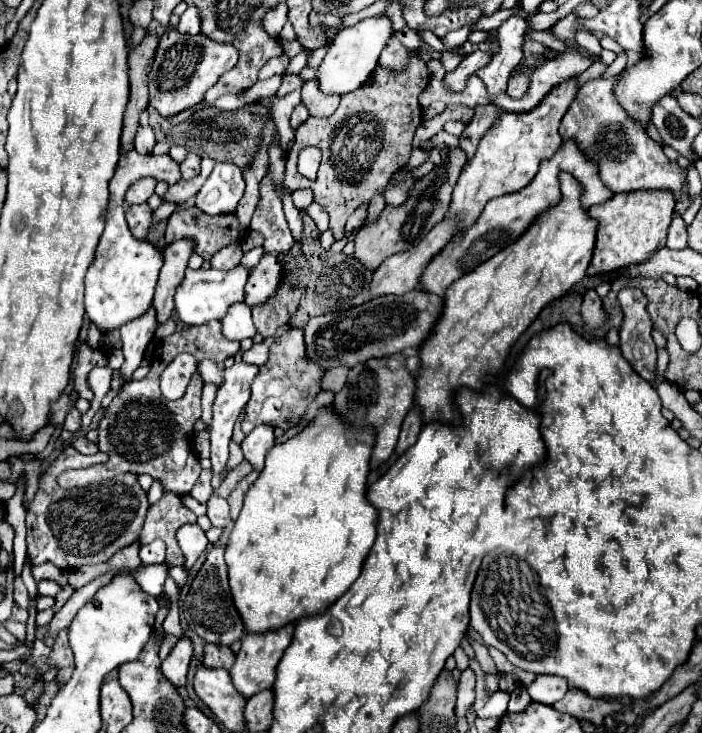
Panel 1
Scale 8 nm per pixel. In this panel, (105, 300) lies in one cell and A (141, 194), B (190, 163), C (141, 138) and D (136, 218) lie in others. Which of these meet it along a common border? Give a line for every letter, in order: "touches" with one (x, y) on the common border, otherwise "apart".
A: touches (138, 180)
B: touches (179, 170)
C: touches (141, 153)
D: touches (131, 230)

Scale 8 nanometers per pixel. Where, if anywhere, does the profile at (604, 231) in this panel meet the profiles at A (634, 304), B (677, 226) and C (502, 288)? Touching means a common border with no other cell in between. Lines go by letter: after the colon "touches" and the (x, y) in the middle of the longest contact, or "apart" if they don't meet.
A: apart
B: touches (667, 229)
C: touches (595, 239)

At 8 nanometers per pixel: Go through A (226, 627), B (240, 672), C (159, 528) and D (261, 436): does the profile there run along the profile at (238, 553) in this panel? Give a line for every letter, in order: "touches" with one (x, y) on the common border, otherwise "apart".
A: touches (231, 591)
B: touches (271, 629)
C: apart
D: touches (265, 457)

